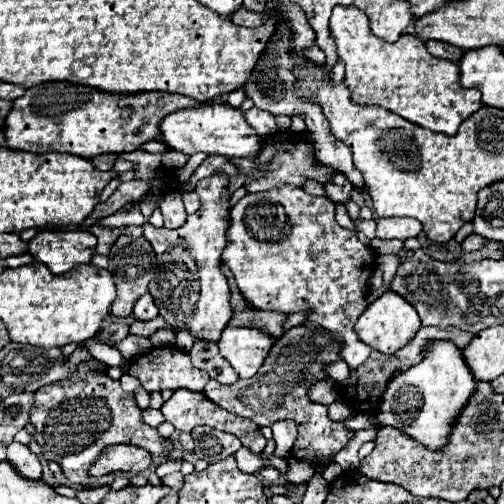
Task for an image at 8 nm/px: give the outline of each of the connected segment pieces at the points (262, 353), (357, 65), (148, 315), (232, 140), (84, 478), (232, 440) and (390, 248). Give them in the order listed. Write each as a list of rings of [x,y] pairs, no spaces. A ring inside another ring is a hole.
[[[227,326],[217,344],[223,358],[227,358],[235,372],[239,372],[241,378],[251,378],[267,358],[273,340],[257,328]]]
[[[335,6],[331,16],[331,34],[337,44],[337,54],[345,62],[345,84],[355,90],[357,102],[385,106],[387,110],[403,116],[405,120],[411,120],[433,132],[443,132],[447,136],[455,136],[461,122],[481,108],[479,90],[467,90],[459,84],[459,66],[443,58],[431,56],[425,48],[425,42],[421,42],[417,36],[403,34],[395,44],[383,42],[381,38],[375,38],[375,34],[371,34],[367,16],[353,6]]]
[[[147,292],[145,296],[141,296],[139,302],[135,304],[135,308],[133,308],[133,318],[135,318],[135,320],[143,320],[143,322],[157,318],[157,306],[155,306],[155,302],[153,302],[153,298],[151,298],[149,292]]]
[[[209,102],[203,106],[171,112],[159,122],[159,130],[161,130],[163,142],[167,144],[167,148],[179,150],[187,156],[195,152],[223,154],[223,156],[247,156],[247,154],[257,152],[261,146],[261,138],[245,122],[243,112],[223,102]]]
[[[89,368],[87,378],[79,374],[79,378],[71,378],[71,382],[37,390],[31,406],[31,424],[35,426],[33,438],[41,446],[43,456],[49,462],[57,462],[67,480],[83,488],[91,482],[91,476],[87,474],[91,462],[95,462],[109,444],[133,444],[151,452],[151,456],[163,454],[163,438],[157,428],[143,422],[135,396],[123,392],[121,384],[107,374],[99,376]]]
[[[197,426],[195,430],[191,430],[191,436],[195,442],[193,452],[209,464],[223,460],[241,448],[239,438],[235,438],[233,434],[209,428],[209,426]]]
[[[377,238],[371,242],[371,246],[377,250],[377,252],[399,252],[404,247],[404,242],[398,239],[383,240],[383,242],[377,242]]]

